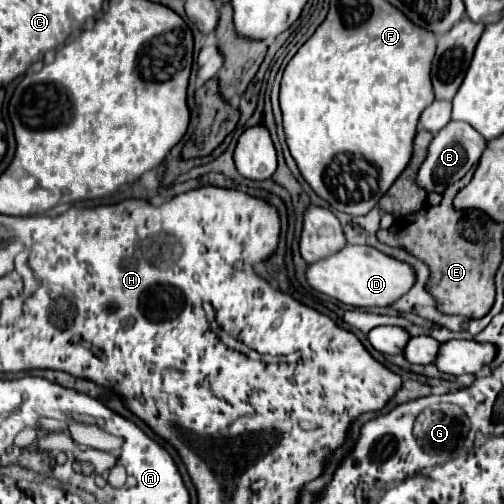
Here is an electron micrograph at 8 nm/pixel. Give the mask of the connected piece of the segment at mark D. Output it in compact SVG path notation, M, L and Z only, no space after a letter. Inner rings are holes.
M345 245L339 253L307 265L305 277L315 291L353 307L387 307L403 297L415 283L415 273L407 263L365 245Z

